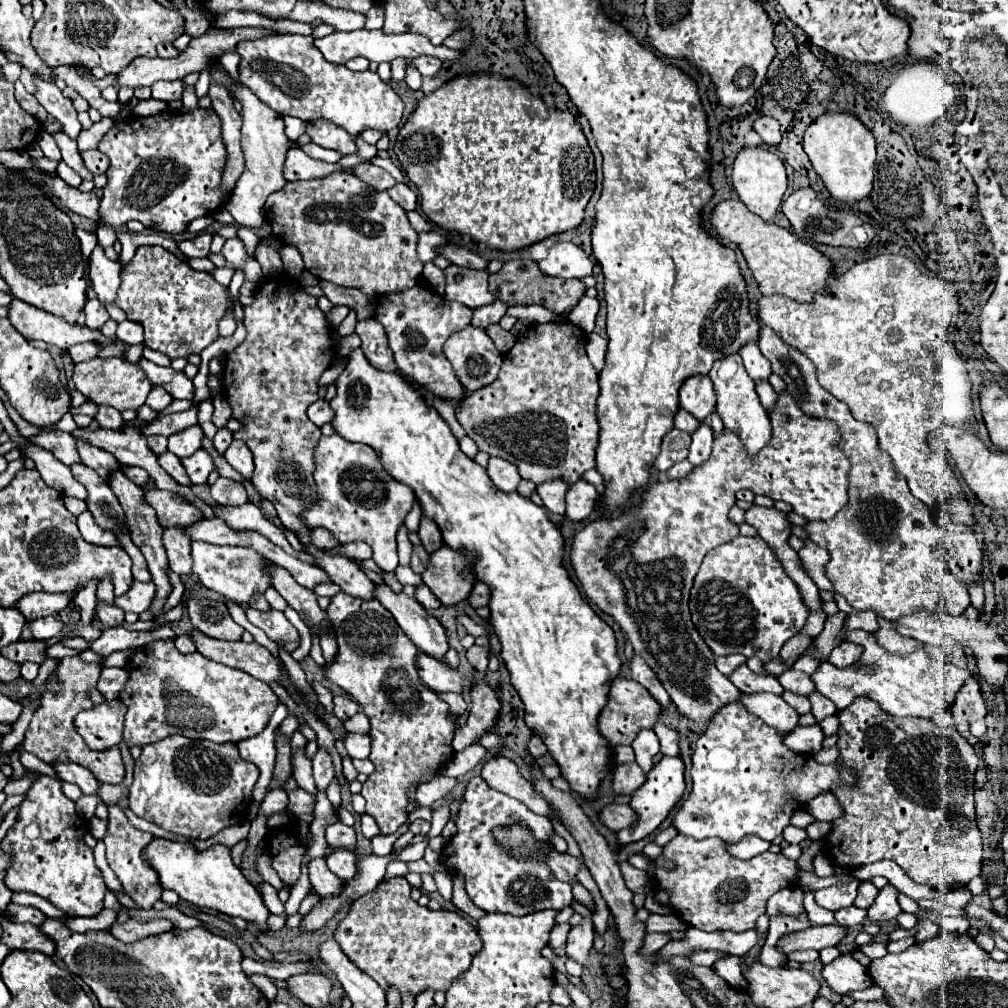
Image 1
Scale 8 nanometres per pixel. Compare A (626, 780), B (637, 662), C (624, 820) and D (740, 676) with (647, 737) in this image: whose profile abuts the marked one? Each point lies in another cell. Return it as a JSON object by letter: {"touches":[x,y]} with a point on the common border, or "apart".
{"A":{"touches":[640,766]},"B":"apart","C":"apart","D":"apart"}

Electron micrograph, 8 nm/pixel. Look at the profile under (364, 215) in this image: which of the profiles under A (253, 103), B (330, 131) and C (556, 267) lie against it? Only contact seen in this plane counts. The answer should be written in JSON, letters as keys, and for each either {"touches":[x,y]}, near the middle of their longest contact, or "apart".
{"A":{"touches":[269,195]},"B":"apart","C":"apart"}

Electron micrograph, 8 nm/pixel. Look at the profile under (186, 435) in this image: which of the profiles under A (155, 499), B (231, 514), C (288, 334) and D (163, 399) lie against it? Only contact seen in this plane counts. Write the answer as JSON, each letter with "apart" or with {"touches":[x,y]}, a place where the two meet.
{"A":"apart","B":"apart","C":"apart","D":"apart"}

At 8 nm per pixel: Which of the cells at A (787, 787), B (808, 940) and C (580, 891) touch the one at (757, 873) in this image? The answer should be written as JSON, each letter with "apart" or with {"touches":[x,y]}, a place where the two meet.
{"A":{"touches":[702,839]},"B":"apart","C":"apart"}

